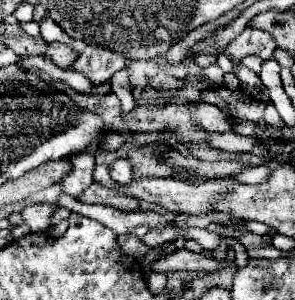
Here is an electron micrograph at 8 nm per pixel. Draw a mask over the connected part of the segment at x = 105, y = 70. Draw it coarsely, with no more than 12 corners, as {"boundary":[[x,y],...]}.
{"boundary":[[86,45],[70,65],[92,85],[102,85],[126,65],[126,57]]}

